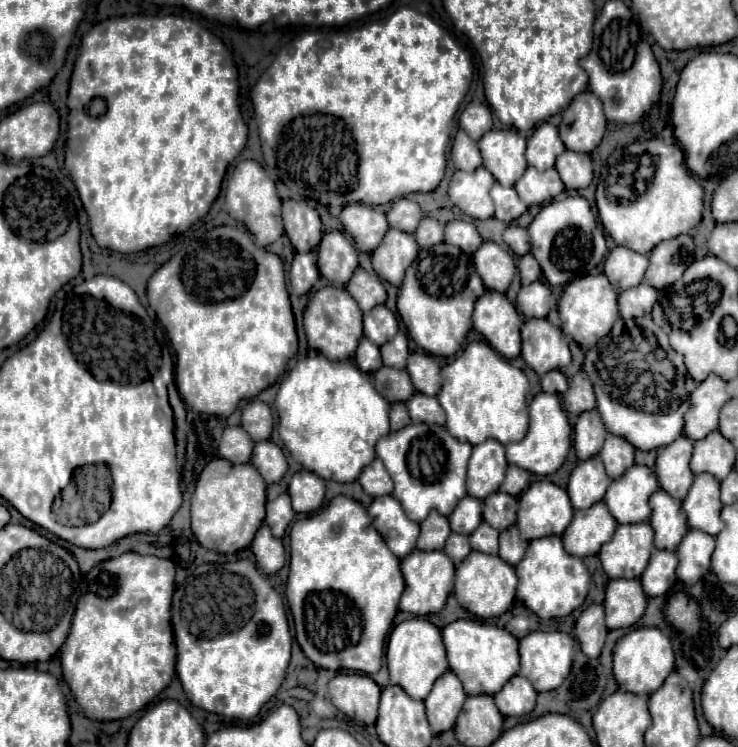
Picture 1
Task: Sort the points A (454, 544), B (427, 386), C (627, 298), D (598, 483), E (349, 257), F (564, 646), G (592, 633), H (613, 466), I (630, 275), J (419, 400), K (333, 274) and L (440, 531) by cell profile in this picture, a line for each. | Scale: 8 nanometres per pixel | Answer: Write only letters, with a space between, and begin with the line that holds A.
A
B
C
D
E K
F
G
H
I
J
L

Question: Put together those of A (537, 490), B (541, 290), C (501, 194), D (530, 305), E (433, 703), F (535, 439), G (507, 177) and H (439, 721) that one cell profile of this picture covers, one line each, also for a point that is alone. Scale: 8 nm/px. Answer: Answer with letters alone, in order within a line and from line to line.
A
B D
C
E H
F
G

